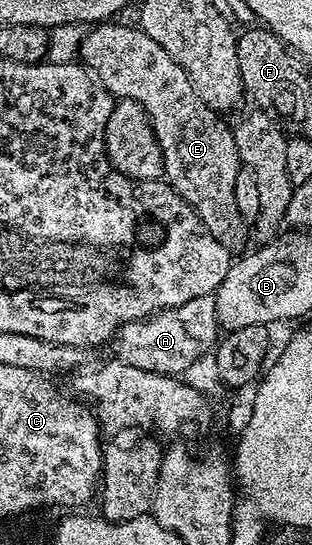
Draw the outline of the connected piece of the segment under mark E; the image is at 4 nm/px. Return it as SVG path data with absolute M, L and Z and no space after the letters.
M106 21L101 25L94 25L85 32L83 37L80 59L83 64L96 76L99 83L118 99L131 99L136 101L146 111L150 117L150 124L156 133L156 141L162 150L164 157L164 179L173 187L175 193L185 201L198 214L200 221L208 229L208 233L231 253L242 253L247 250L246 239L248 243L248 220L240 217L240 209L236 209L236 173L240 166L238 157L238 146L234 140L233 130L228 126L221 114L212 110L192 89L192 81L144 33L142 28L137 25L125 27L118 21Z

